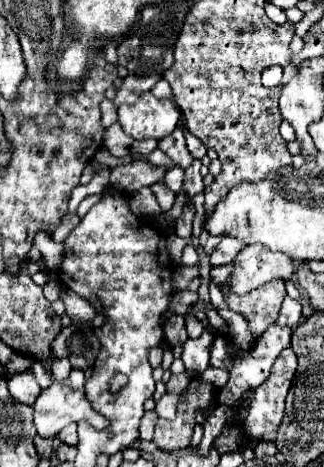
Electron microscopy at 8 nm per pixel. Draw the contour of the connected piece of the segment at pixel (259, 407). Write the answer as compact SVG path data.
M284 348L280 352L280 356L276 358L272 370L270 370L270 376L258 388L252 390L252 398L250 398L250 404L248 404L248 412L246 412L244 420L240 422L240 428L242 428L242 432L248 438L252 438L252 440L270 440L270 442L276 440L278 426L282 424L284 400L286 400L286 394L290 390L294 372L296 372L296 354L294 354L292 348Z

